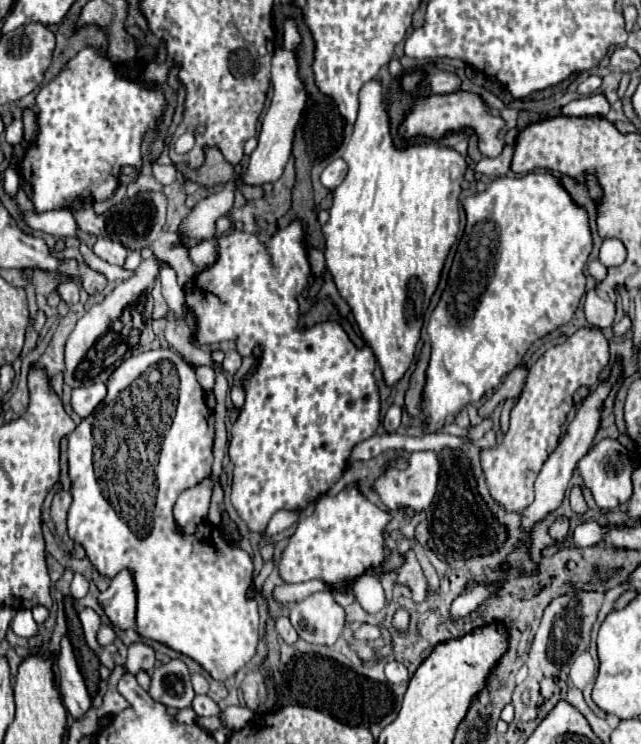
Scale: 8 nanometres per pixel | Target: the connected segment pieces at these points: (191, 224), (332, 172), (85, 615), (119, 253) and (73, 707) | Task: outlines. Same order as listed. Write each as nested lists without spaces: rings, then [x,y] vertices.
[[[229,182],[225,184],[225,188],[205,200],[201,200],[193,212],[185,218],[183,224],[183,232],[189,234],[189,246],[201,242],[201,240],[209,240],[215,234],[215,220],[219,216],[225,216],[231,212],[233,206],[233,196],[235,196],[237,184]]]
[[[342,158],[334,159],[329,163],[329,166],[323,170],[323,174],[321,174],[321,184],[323,184],[325,188],[333,190],[333,188],[337,188],[337,186],[343,182],[345,174],[347,174],[347,164],[345,161]]]
[[[83,608],[83,610],[79,612],[79,620],[81,620],[83,634],[85,634],[85,640],[87,640],[89,648],[97,652],[97,650],[99,650],[99,646],[97,646],[95,634],[97,634],[97,630],[99,630],[99,626],[101,626],[99,616],[95,614],[95,610],[91,610],[91,608]]]
[[[97,238],[95,246],[93,246],[93,252],[101,260],[107,260],[109,264],[117,264],[117,266],[123,266],[125,258],[129,254],[129,250],[123,244],[117,244],[115,240],[105,240],[105,238]]]
[[[63,638],[63,642],[61,642],[57,666],[59,666],[59,674],[61,674],[63,702],[65,702],[67,710],[69,710],[69,714],[75,720],[79,720],[91,708],[91,698],[89,698],[85,680],[83,680],[83,676],[79,672],[79,666],[77,666],[75,656],[73,656],[73,648],[71,648],[67,638]]]

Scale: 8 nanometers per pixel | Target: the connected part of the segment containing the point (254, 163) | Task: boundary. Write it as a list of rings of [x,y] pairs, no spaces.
[[[279,46],[273,54],[273,66],[271,66],[271,82],[273,82],[273,100],[271,106],[263,118],[263,128],[259,134],[259,146],[255,148],[255,152],[249,158],[249,168],[247,174],[241,176],[241,180],[245,184],[251,186],[261,186],[265,182],[273,182],[281,176],[289,156],[291,156],[291,144],[293,144],[293,136],[295,136],[295,128],[299,124],[301,112],[305,108],[307,102],[307,92],[305,86],[299,78],[299,62],[297,62],[297,54],[291,50],[285,50],[283,46]]]

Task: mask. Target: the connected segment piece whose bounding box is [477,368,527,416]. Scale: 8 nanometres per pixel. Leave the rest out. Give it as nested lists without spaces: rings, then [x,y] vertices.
[[[515,368],[507,378],[505,382],[493,392],[491,398],[487,398],[487,402],[477,410],[479,416],[489,416],[495,406],[507,398],[517,398],[523,390],[523,384],[525,384],[525,378],[527,378],[527,370],[525,368]]]

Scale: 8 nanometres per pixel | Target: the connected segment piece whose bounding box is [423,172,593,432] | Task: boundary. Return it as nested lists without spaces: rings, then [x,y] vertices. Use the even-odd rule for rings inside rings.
[[[529,172],[525,176],[501,176],[501,178],[493,180],[481,194],[465,198],[463,208],[467,212],[465,234],[459,242],[451,272],[447,278],[447,288],[441,296],[437,308],[433,310],[433,314],[429,318],[429,326],[427,326],[433,350],[431,350],[431,360],[429,360],[429,368],[427,368],[427,384],[425,384],[425,394],[423,394],[423,414],[427,418],[425,432],[437,432],[447,414],[457,414],[469,402],[481,400],[489,390],[497,388],[501,378],[505,374],[509,374],[521,362],[521,356],[525,356],[525,352],[531,348],[533,342],[551,334],[553,330],[561,328],[563,324],[567,324],[571,320],[573,312],[577,310],[577,306],[585,294],[585,264],[587,264],[587,258],[593,250],[593,238],[591,238],[587,210],[573,202],[571,194],[563,188],[561,180],[557,176],[553,176],[551,172]]]

